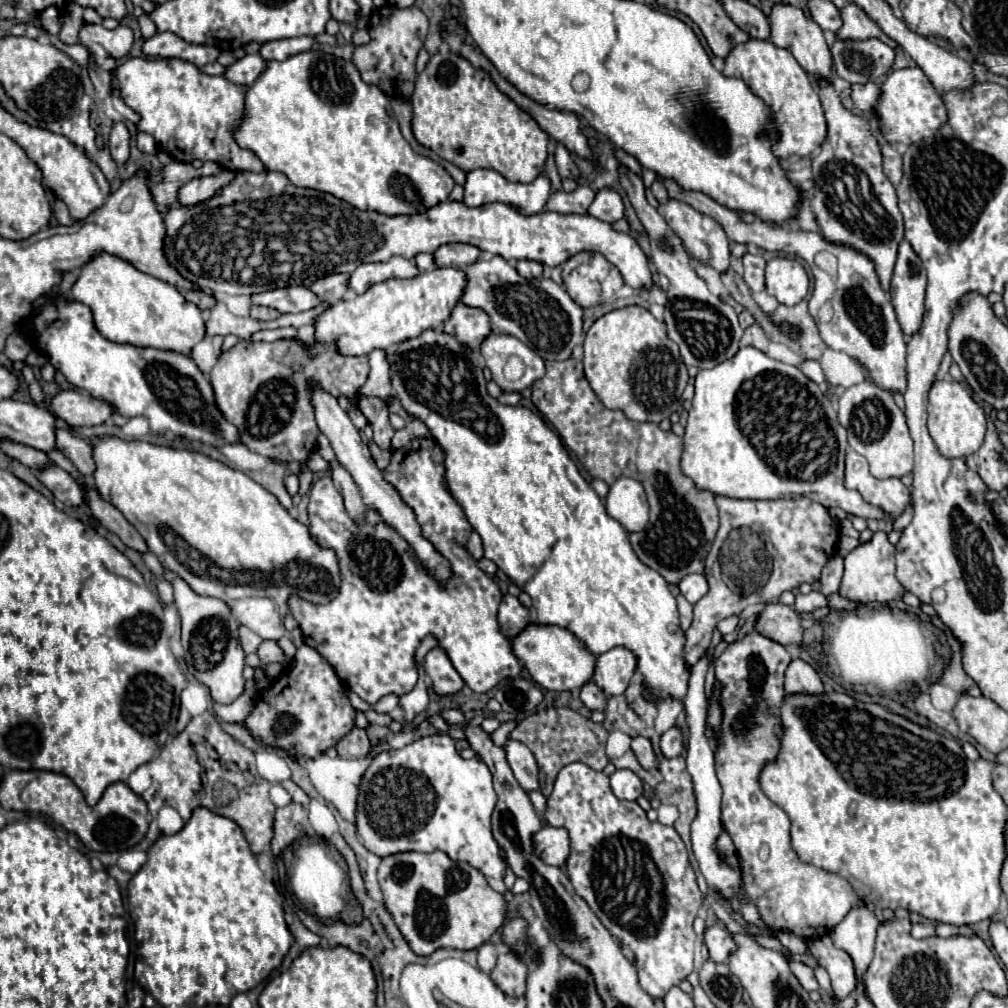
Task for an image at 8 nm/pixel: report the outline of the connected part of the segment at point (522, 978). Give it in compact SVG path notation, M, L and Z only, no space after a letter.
M504 953L498 957L498 963L490 973L490 979L506 995L522 997L526 989L526 975L528 975L526 961L520 961L514 953Z

